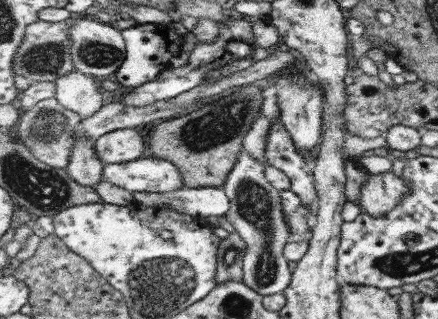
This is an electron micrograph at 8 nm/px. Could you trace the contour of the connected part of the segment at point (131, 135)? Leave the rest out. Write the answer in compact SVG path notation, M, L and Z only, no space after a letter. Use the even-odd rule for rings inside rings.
M140 128L121 129L104 135L97 140L96 146L106 165L139 159L147 151L145 136Z

